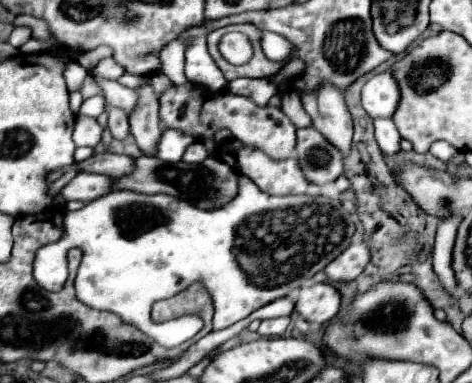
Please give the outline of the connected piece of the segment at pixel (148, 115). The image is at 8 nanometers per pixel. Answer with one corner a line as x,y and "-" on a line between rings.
143,75
143,83
137,89
137,105
129,113
131,135
135,137
139,149
145,155
153,153
153,145
157,145
157,137
161,137
161,119
159,119
159,99
153,91
151,77

